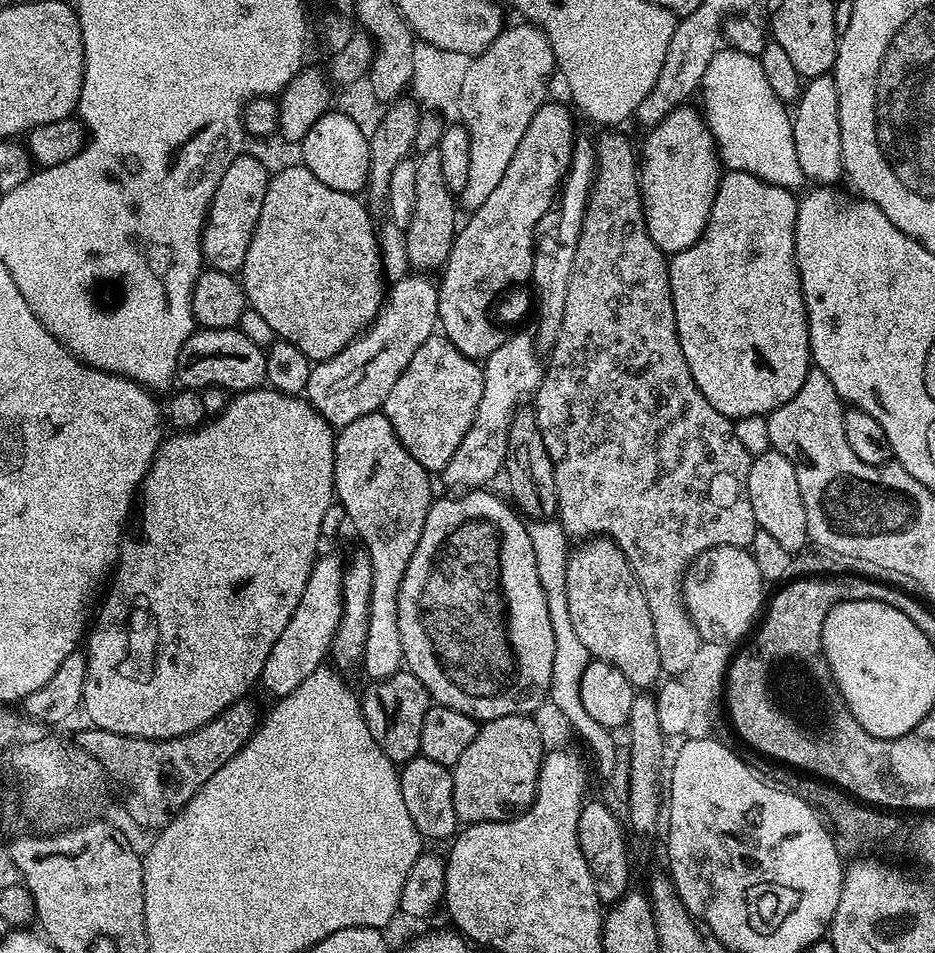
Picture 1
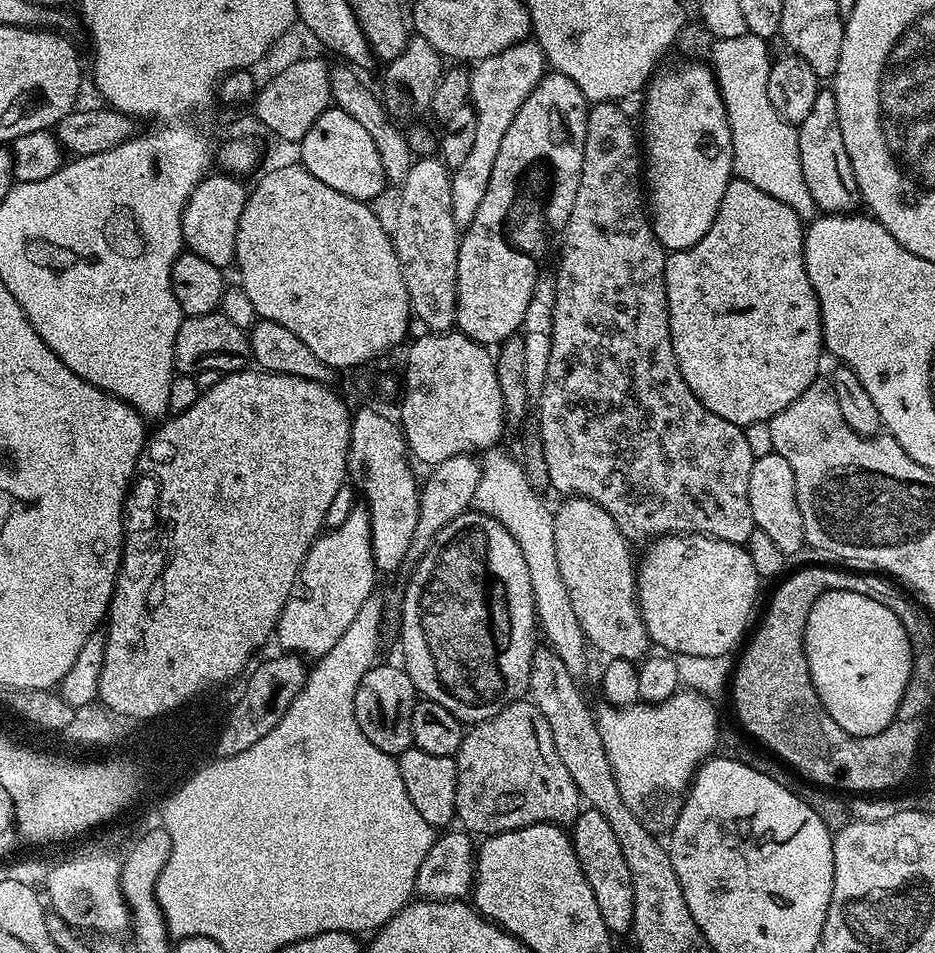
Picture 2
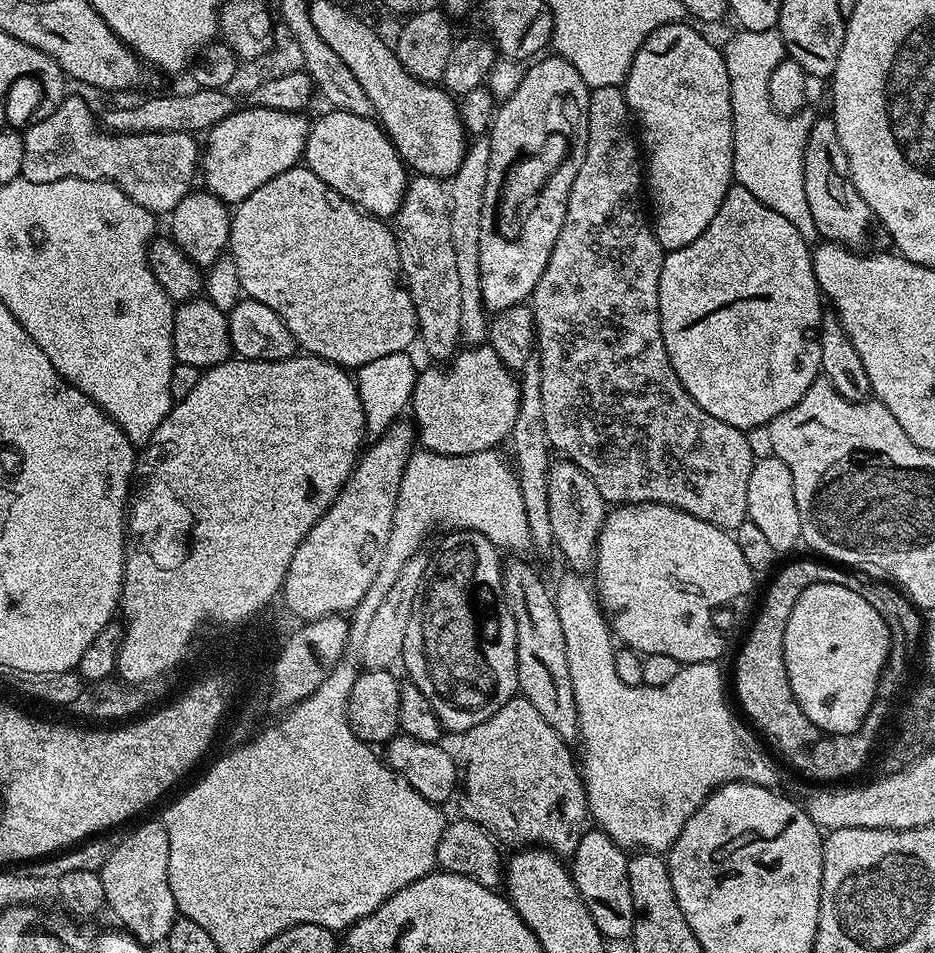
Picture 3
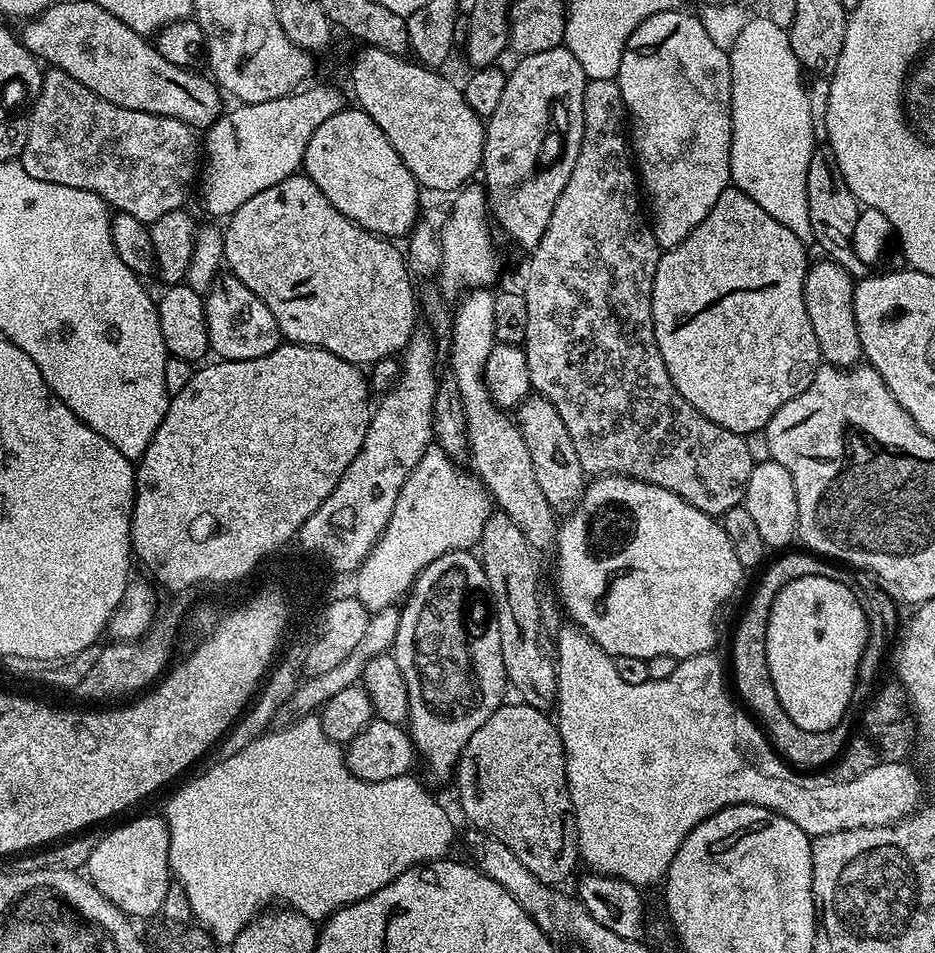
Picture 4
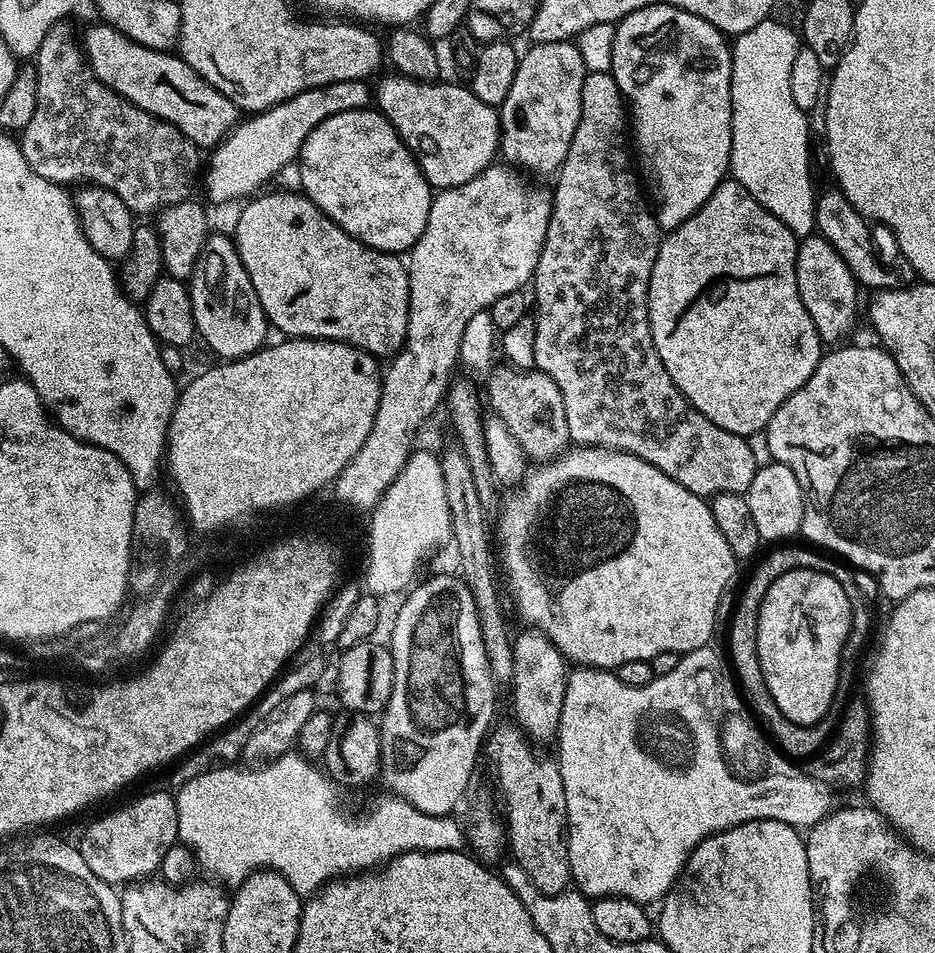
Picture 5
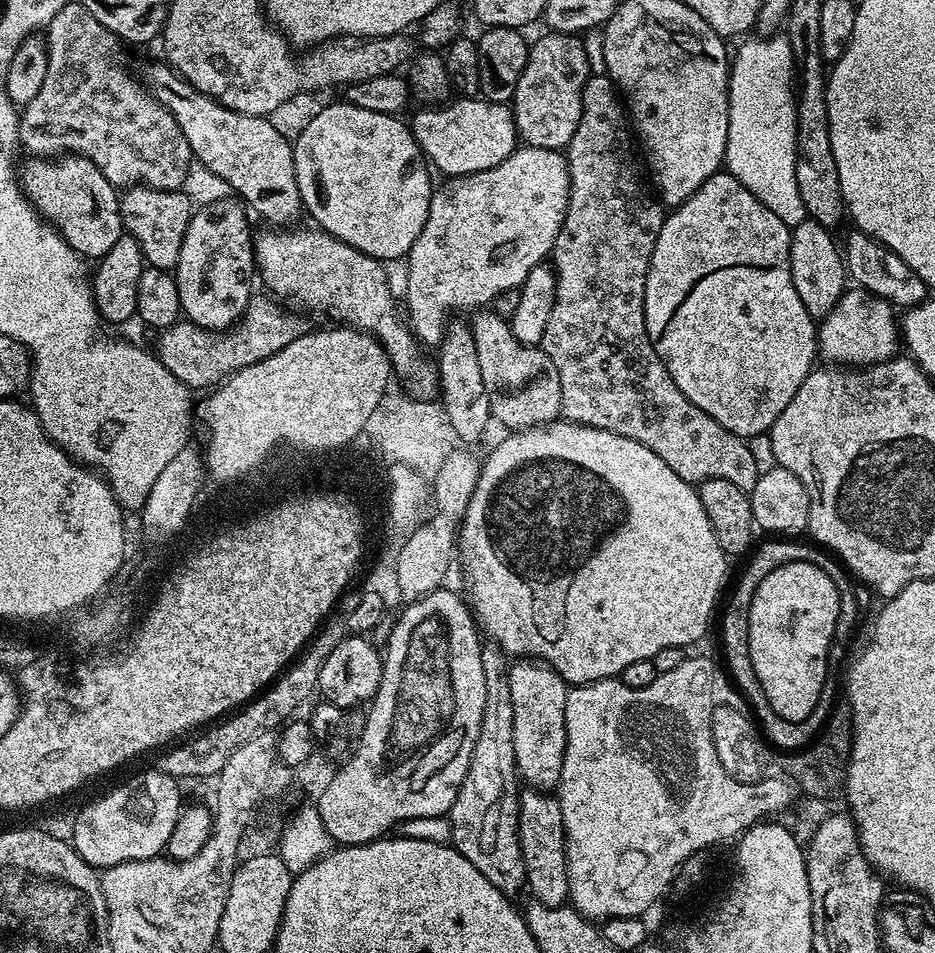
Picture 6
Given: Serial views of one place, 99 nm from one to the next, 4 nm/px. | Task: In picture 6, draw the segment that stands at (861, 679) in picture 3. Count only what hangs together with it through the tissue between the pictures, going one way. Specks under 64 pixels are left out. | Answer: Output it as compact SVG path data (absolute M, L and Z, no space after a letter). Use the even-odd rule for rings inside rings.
M790 562L770 570L762 582L758 582L758 590L754 590L752 601L748 607L748 633L750 634L750 662L754 662L754 674L758 674L758 682L766 694L766 702L782 719L790 718L791 720L801 720L804 712L812 709L812 704L816 704L816 696L820 692L820 680L824 680L824 655L828 648L828 636L832 636L832 623L836 621L836 588L828 584L828 576L824 572L819 572L816 568L808 568L808 564L798 564Z

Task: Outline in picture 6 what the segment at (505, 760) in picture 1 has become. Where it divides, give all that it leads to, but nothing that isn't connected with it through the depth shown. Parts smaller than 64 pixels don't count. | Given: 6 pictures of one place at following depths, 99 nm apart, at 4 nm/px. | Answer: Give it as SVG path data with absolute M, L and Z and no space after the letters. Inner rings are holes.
M525 787L520 793L520 849L531 899L542 906L563 908L568 899L568 859L564 848L562 806L555 795Z

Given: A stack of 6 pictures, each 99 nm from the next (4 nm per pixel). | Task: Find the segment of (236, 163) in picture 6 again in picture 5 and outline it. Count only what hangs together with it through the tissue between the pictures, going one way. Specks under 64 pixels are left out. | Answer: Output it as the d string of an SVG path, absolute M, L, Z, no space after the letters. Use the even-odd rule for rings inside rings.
M95 22L82 32L82 51L92 72L110 90L114 90L120 96L124 96L134 106L170 122L186 138L195 144L197 149L212 150L223 138L236 127L242 113L236 107L236 101L231 96L222 94L206 78L202 78L194 69L181 60L179 55L172 52L159 52L150 50L141 44L135 44L130 37L118 30L111 28L109 24Z

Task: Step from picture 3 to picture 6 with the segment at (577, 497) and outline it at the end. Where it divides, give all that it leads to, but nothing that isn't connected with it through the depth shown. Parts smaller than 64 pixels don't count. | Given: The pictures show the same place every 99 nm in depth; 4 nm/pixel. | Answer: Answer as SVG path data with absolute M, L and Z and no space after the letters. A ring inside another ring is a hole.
M480 310L471 321L474 346L478 346L478 363L482 369L482 382L488 391L493 417L508 427L508 430L537 428L539 424L550 424L561 415L562 386L554 362L543 347L523 344L514 336L511 323L494 310Z

